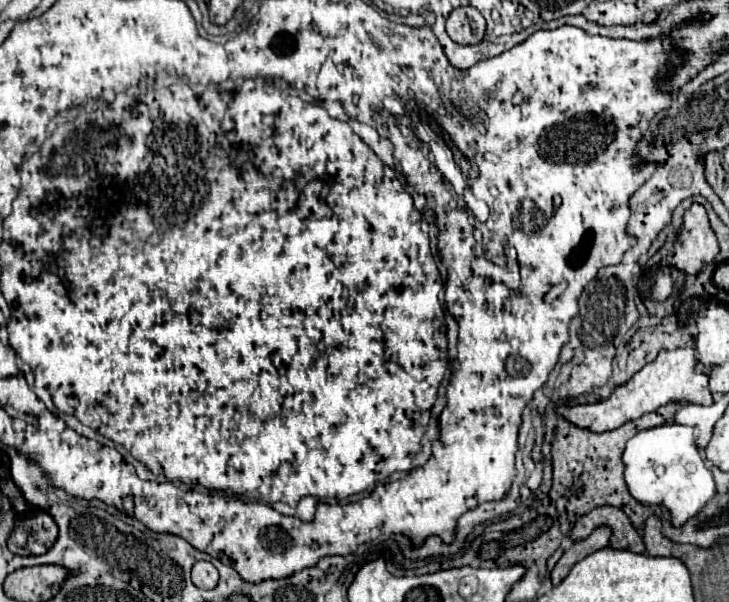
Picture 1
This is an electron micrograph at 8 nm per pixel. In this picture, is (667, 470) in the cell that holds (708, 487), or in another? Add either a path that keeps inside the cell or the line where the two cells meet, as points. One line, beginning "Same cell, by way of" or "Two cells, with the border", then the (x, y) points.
Same cell, by way of (688, 486)

